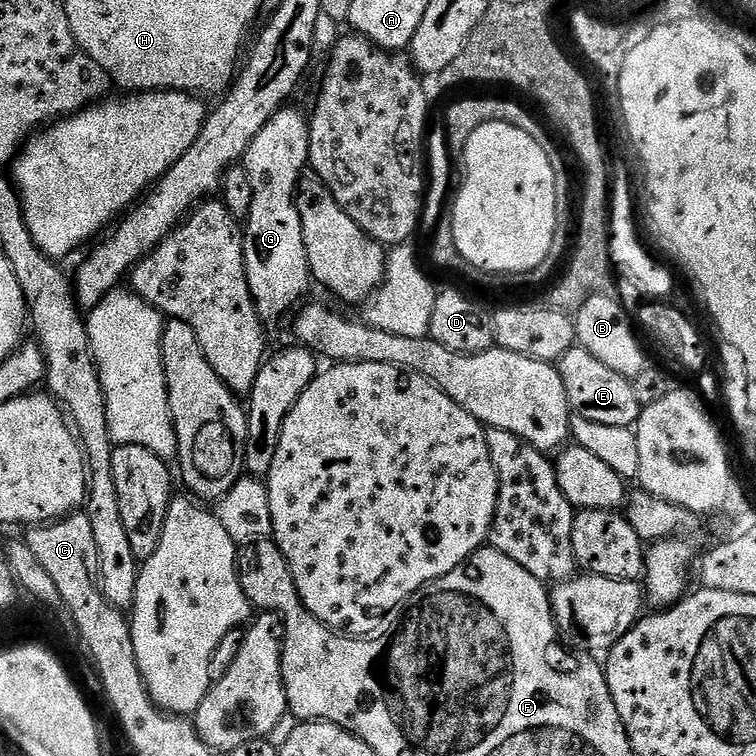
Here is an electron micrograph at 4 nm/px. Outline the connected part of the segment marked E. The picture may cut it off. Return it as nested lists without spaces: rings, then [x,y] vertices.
[[[579,346],[572,347],[565,356],[558,361],[558,369],[562,383],[566,388],[566,398],[569,400],[571,411],[582,418],[590,418],[590,422],[602,422],[602,426],[622,426],[632,428],[636,419],[640,417],[641,404],[635,398],[633,381],[622,374],[614,374],[610,366],[602,366],[594,354],[590,354]]]

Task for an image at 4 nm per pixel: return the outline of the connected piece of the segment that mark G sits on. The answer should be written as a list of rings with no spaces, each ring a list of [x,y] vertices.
[[[291,107],[278,109],[270,122],[258,130],[254,142],[250,142],[244,151],[242,161],[254,190],[250,214],[243,225],[246,278],[252,297],[256,299],[258,314],[265,322],[276,320],[288,311],[291,313],[305,299],[303,296],[308,287],[314,284],[310,258],[306,254],[306,238],[302,238],[302,218],[296,205],[301,175],[309,167],[310,120],[305,113],[303,116],[298,109]]]

